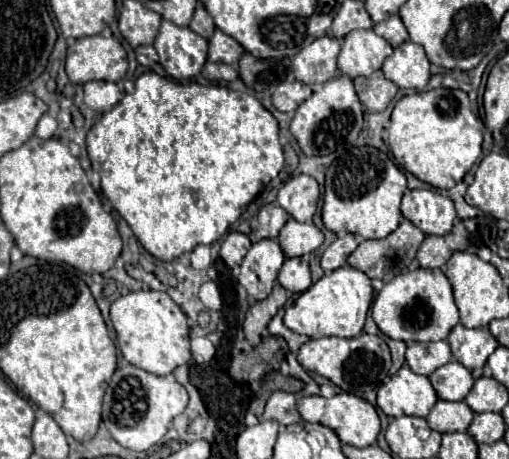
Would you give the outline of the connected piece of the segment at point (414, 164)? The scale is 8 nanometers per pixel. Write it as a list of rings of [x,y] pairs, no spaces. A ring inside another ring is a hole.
[[[438,87],[424,93],[404,95],[392,111],[390,151],[408,173],[438,189],[450,189],[470,171],[480,157],[484,123],[470,109],[462,89]]]

